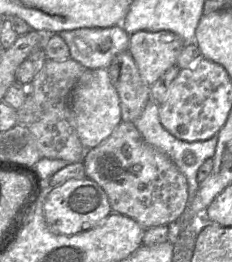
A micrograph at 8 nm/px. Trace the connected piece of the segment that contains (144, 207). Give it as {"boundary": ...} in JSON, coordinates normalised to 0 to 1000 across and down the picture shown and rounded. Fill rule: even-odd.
{"boundary":[[[522,462],[522,469],[513,469],[513,477],[496,489],[496,496],[466,527],[457,527],[435,550],[427,550],[409,565],[371,576],[371,592],[353,618],[366,637],[371,676],[414,695],[461,740],[483,809],[569,832],[621,874],[694,859],[728,859],[746,847],[767,844],[806,790],[810,698],[797,672],[707,584],[677,573],[668,561],[659,561],[616,531],[612,515],[569,466]]]}

